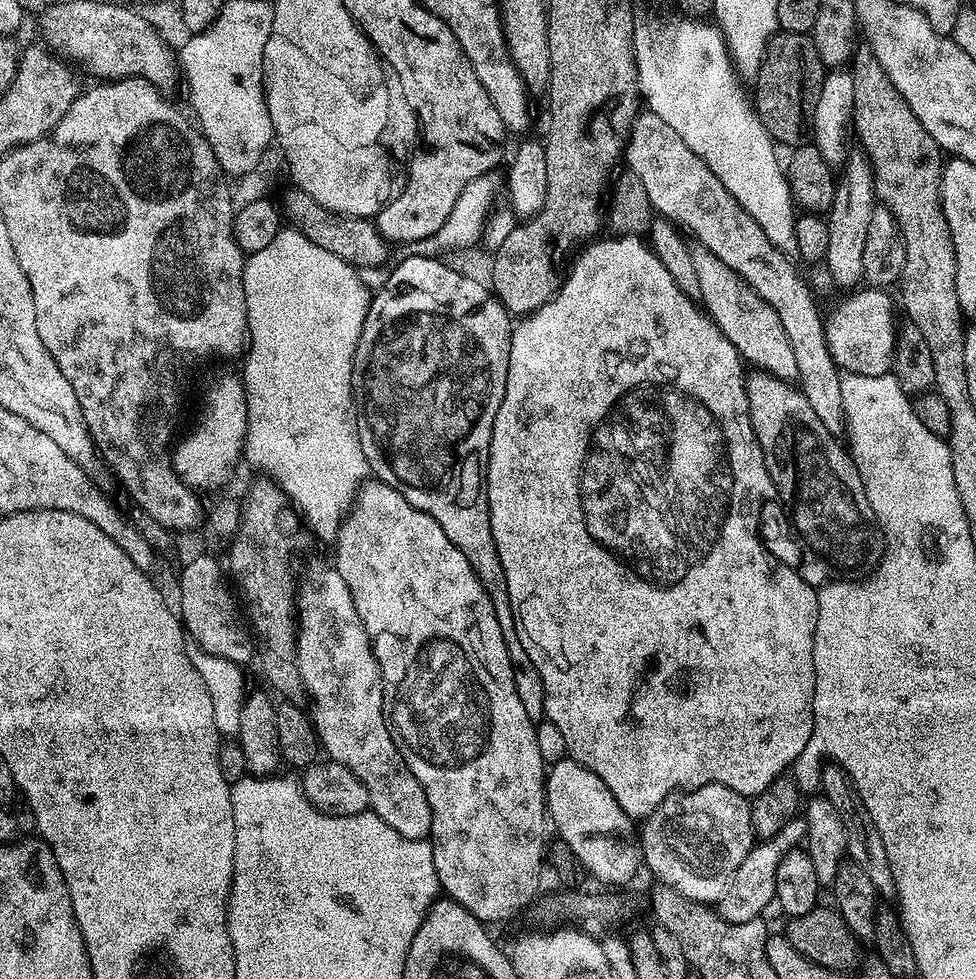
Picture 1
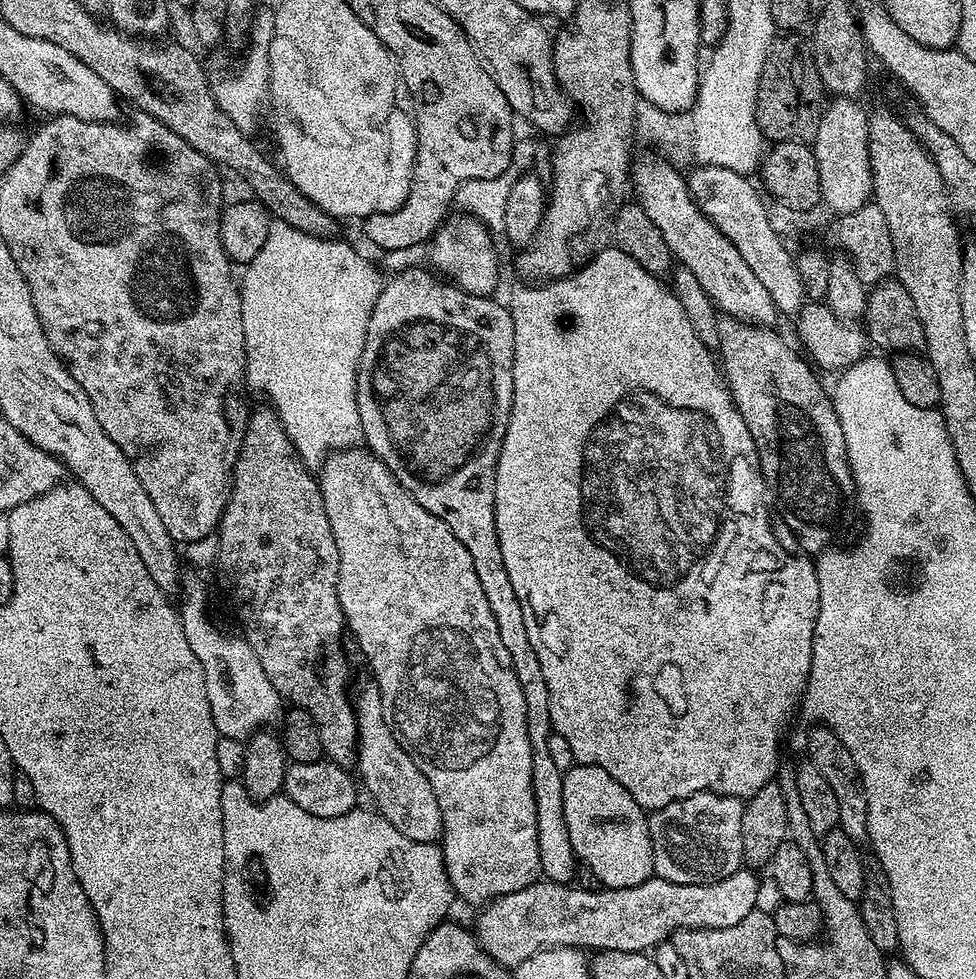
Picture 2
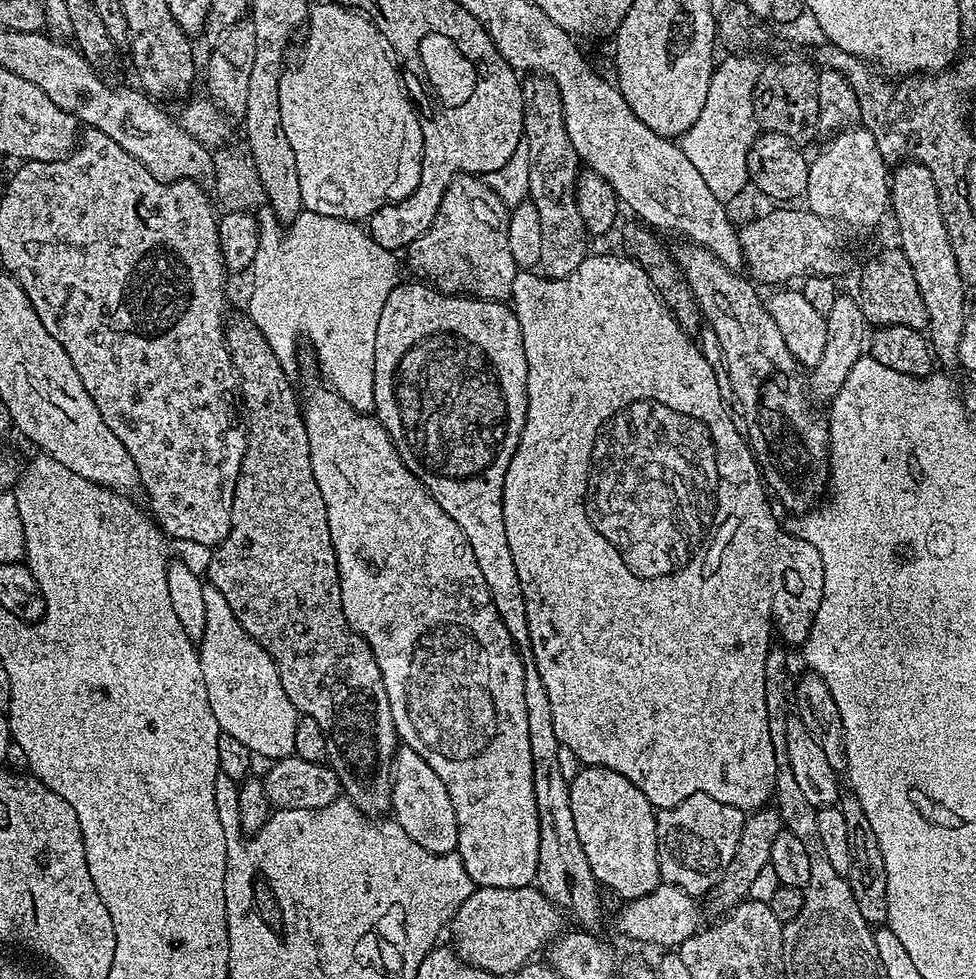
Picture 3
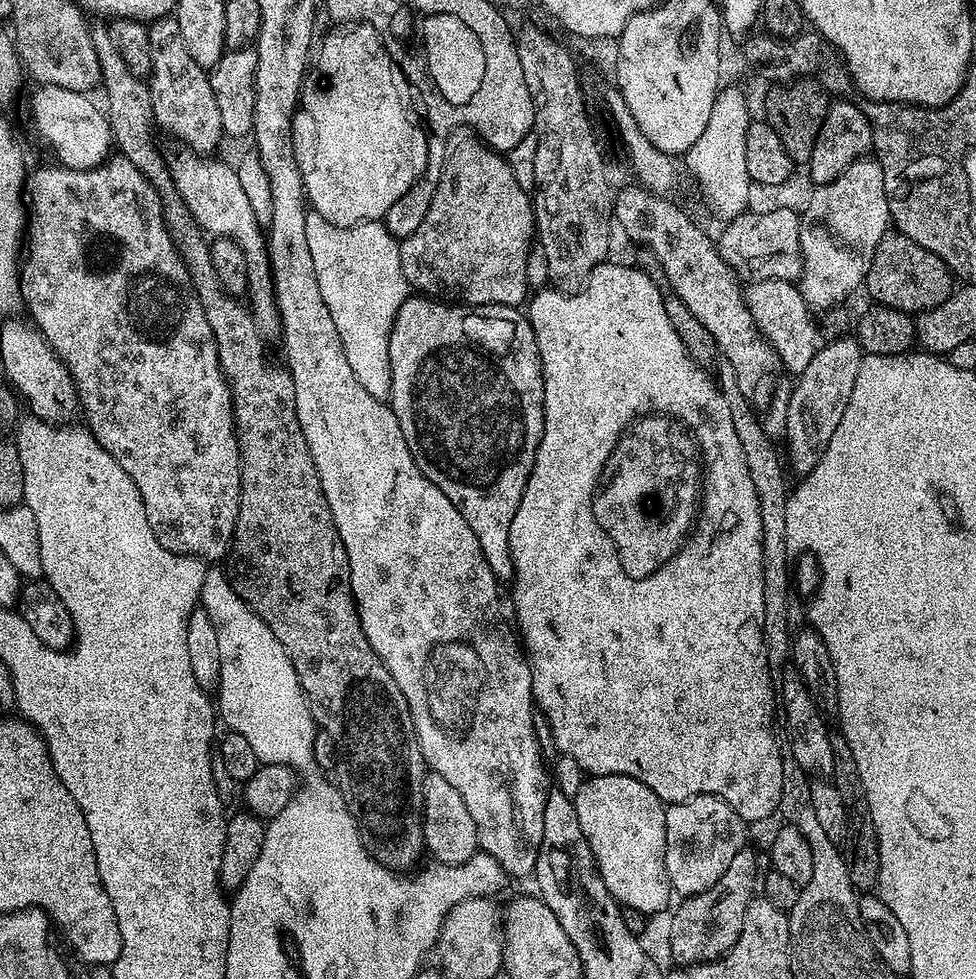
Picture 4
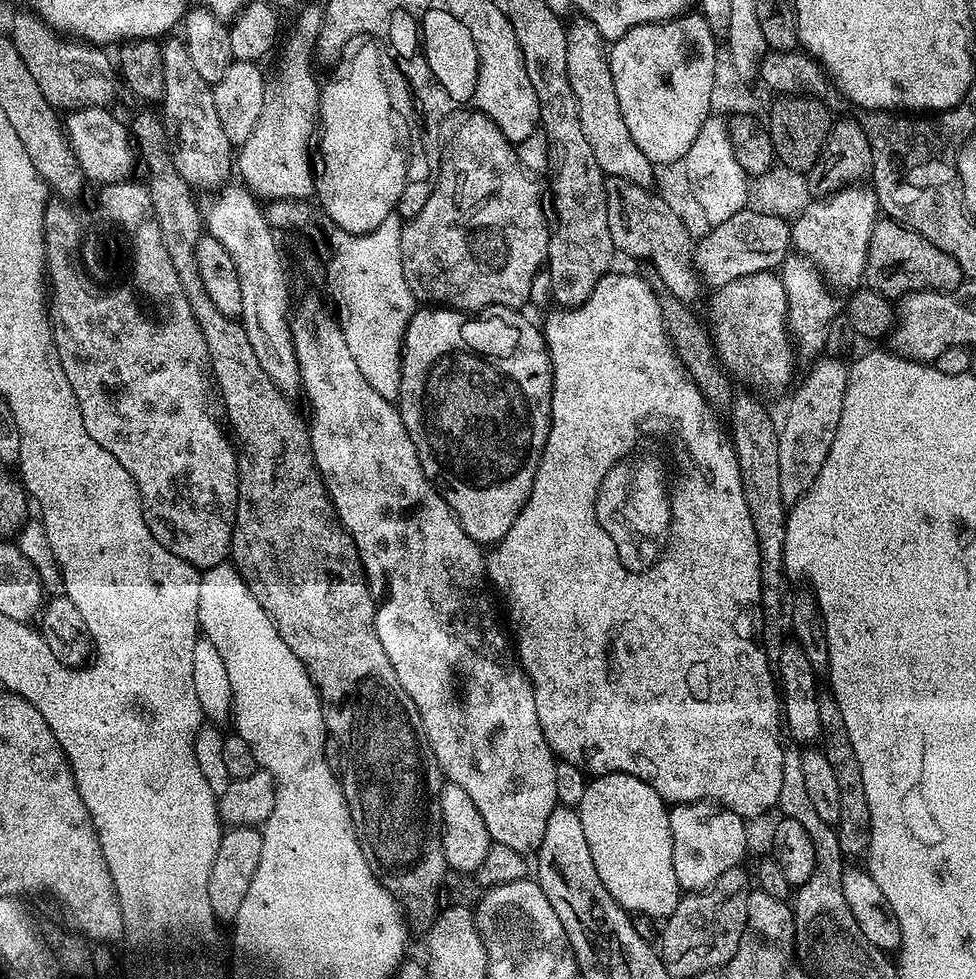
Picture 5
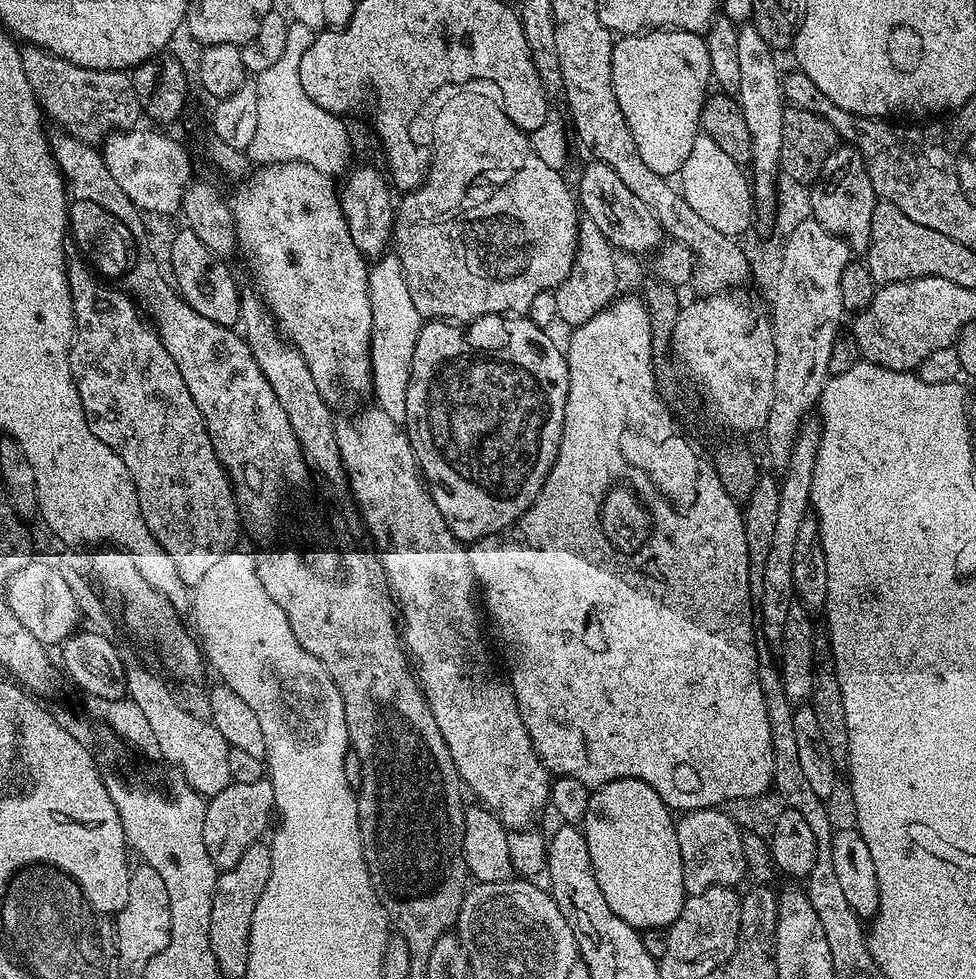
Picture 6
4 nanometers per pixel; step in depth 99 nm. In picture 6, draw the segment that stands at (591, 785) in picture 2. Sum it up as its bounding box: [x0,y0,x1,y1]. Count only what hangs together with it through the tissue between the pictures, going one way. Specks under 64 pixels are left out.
[582,778,686,930]

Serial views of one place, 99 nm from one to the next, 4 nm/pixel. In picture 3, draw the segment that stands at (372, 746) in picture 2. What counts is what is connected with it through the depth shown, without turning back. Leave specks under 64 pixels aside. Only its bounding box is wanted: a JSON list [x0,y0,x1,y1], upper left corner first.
[391,746,458,858]

